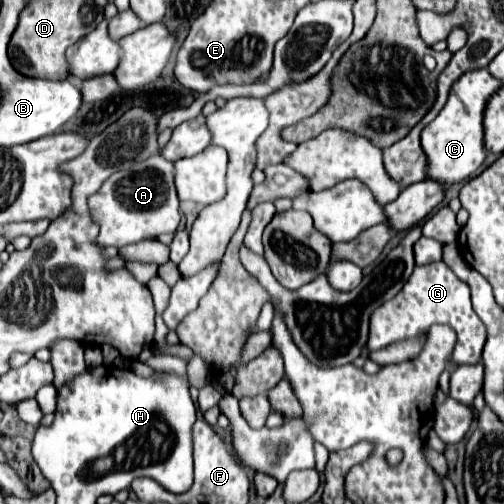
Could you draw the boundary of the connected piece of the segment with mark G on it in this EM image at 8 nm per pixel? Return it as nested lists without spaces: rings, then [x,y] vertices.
[[[444,261],[424,265],[424,267],[416,265],[410,281],[402,287],[402,291],[372,313],[368,351],[378,351],[406,339],[428,337],[432,325],[448,325],[458,335],[458,341],[448,361],[450,367],[458,367],[464,363],[470,365],[480,363],[480,355],[486,342],[486,327],[472,309],[468,285],[460,281]]]

